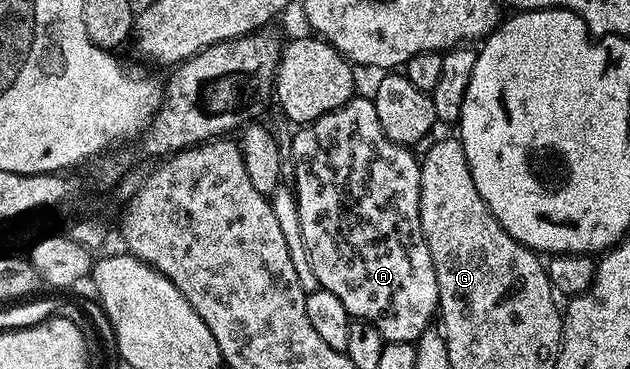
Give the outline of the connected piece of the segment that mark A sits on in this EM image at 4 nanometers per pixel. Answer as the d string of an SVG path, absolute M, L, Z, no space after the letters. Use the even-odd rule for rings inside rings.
M361 94L355 95L342 107L335 108L326 115L297 129L296 135L290 141L292 147L292 168L296 171L296 184L294 183L294 195L296 197L296 209L298 210L298 222L302 242L306 246L306 254L310 258L310 266L318 278L321 288L330 290L346 306L349 316L364 320L367 324L373 324L382 334L385 342L402 342L403 344L414 342L430 325L438 312L440 299L438 298L438 282L434 274L434 262L430 258L428 241L422 234L420 225L420 160L412 157L413 149L403 144L396 144L382 130L378 121L378 112L375 101L364 98Z

